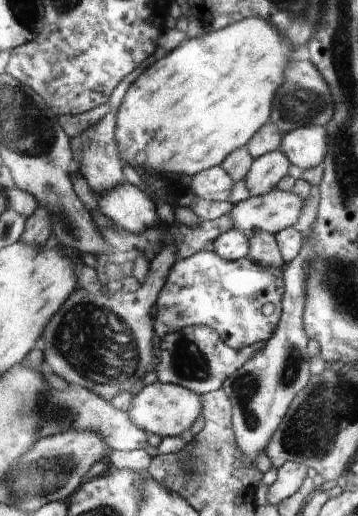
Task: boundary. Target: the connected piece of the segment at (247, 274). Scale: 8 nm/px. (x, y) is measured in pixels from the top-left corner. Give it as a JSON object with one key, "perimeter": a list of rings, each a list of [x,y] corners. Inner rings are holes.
{"perimeter":[[[203,249],[190,257],[176,260],[173,269],[170,270],[167,282],[158,296],[158,314],[154,320],[154,331],[158,337],[162,338],[183,329],[208,326],[212,327],[233,350],[239,350],[244,348],[244,344],[250,346],[254,342],[260,342],[260,340],[266,342],[273,338],[281,321],[284,295],[285,284],[282,271],[271,269],[248,256],[238,261],[226,261],[220,255]],[[265,304],[274,304],[276,307],[271,316],[262,314],[262,306]]]}

